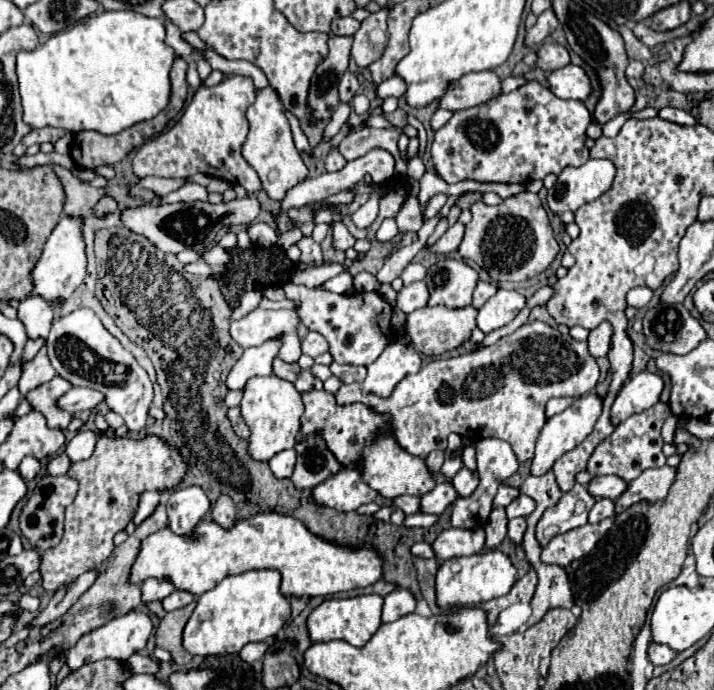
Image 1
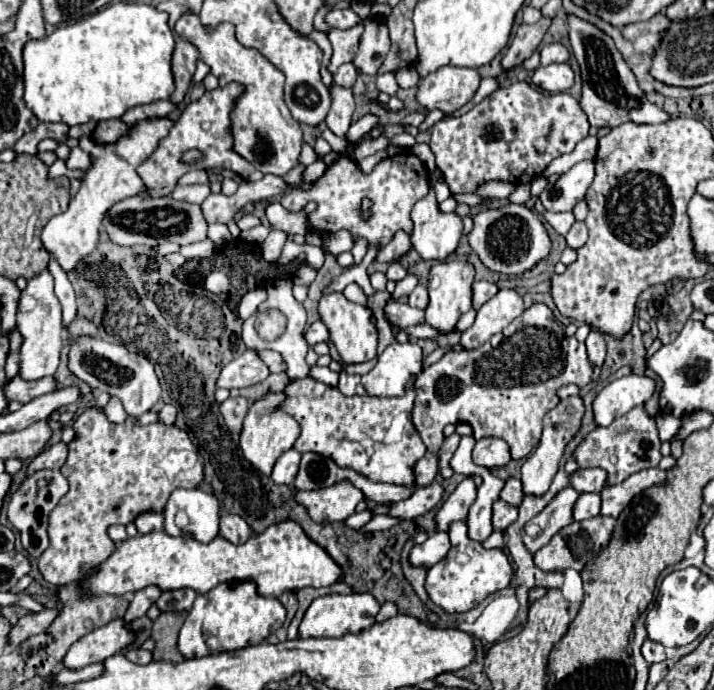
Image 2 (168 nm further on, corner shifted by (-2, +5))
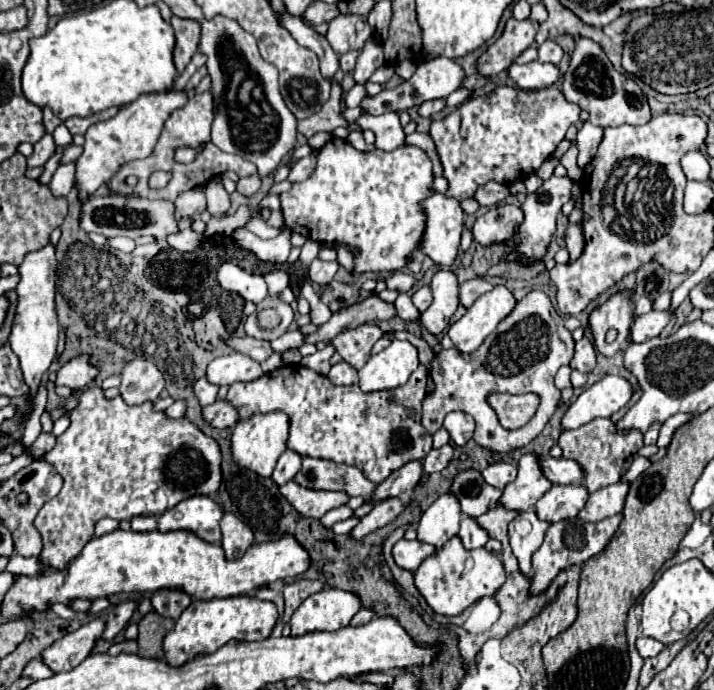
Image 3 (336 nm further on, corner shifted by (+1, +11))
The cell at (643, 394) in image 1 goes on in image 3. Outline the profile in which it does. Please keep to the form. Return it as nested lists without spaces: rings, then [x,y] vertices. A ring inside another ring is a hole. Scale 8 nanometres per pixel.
[[[606,375],[592,387],[584,389],[580,397],[570,405],[562,419],[564,429],[578,429],[592,419],[612,417],[618,409],[626,407],[634,395],[632,383],[620,375]]]

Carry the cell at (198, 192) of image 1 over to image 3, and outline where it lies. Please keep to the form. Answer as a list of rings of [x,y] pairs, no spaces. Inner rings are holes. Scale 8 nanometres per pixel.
[[[196,53],[192,57],[192,61],[188,63],[188,67],[184,69],[184,73],[176,79],[174,89],[166,91],[166,93],[152,93],[152,95],[140,95],[134,103],[124,105],[116,117],[108,119],[108,121],[100,121],[92,127],[88,127],[84,139],[84,153],[80,155],[80,159],[76,161],[76,187],[78,187],[78,199],[80,203],[86,203],[102,185],[106,185],[116,173],[118,169],[128,163],[134,161],[138,157],[148,157],[162,133],[164,121],[170,117],[172,111],[180,109],[186,103],[186,93],[184,93],[184,85],[188,83],[188,79],[206,63],[206,57],[202,53]]]

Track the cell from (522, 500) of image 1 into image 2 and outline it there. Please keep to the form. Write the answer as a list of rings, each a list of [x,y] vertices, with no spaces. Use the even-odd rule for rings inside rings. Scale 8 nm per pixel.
[[[511,477],[505,481],[505,487],[503,487],[503,495],[501,495],[503,501],[507,501],[509,505],[519,505],[523,501],[523,491],[521,491],[521,481]]]

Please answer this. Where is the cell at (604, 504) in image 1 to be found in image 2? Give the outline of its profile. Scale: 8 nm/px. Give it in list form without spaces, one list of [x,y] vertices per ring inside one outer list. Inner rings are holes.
[[[581,493],[579,499],[575,501],[573,519],[575,521],[583,521],[583,519],[597,517],[599,509],[601,509],[601,497],[599,497],[599,493]]]

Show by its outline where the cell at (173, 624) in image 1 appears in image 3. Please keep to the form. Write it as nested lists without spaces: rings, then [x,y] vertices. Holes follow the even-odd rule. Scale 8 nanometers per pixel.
[[[150,611],[144,615],[144,619],[138,623],[138,655],[140,657],[152,657],[152,659],[164,659],[164,647],[162,641],[166,633],[174,627],[174,619],[162,617],[156,611]]]

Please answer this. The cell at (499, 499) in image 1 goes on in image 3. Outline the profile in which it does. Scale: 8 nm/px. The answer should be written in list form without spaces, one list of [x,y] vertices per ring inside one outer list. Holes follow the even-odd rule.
[[[462,517],[462,523],[460,523],[460,539],[464,543],[466,549],[478,549],[478,547],[484,547],[486,541],[488,541],[488,533],[472,519],[472,517]]]

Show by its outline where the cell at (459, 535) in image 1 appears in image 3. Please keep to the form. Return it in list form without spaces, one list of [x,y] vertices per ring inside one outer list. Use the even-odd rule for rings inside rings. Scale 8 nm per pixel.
[[[400,539],[394,549],[392,549],[392,555],[394,555],[394,561],[396,565],[400,565],[402,569],[408,569],[408,571],[416,571],[420,567],[420,563],[430,557],[432,553],[436,551],[434,545],[428,545],[428,543],[422,543],[422,541],[408,541],[408,539]]]

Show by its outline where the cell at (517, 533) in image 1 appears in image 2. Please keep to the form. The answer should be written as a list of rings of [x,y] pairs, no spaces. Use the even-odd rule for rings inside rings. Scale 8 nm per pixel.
[[[499,499],[499,503],[495,503],[495,511],[493,511],[493,519],[491,519],[493,529],[505,531],[515,519],[517,519],[517,509]]]

